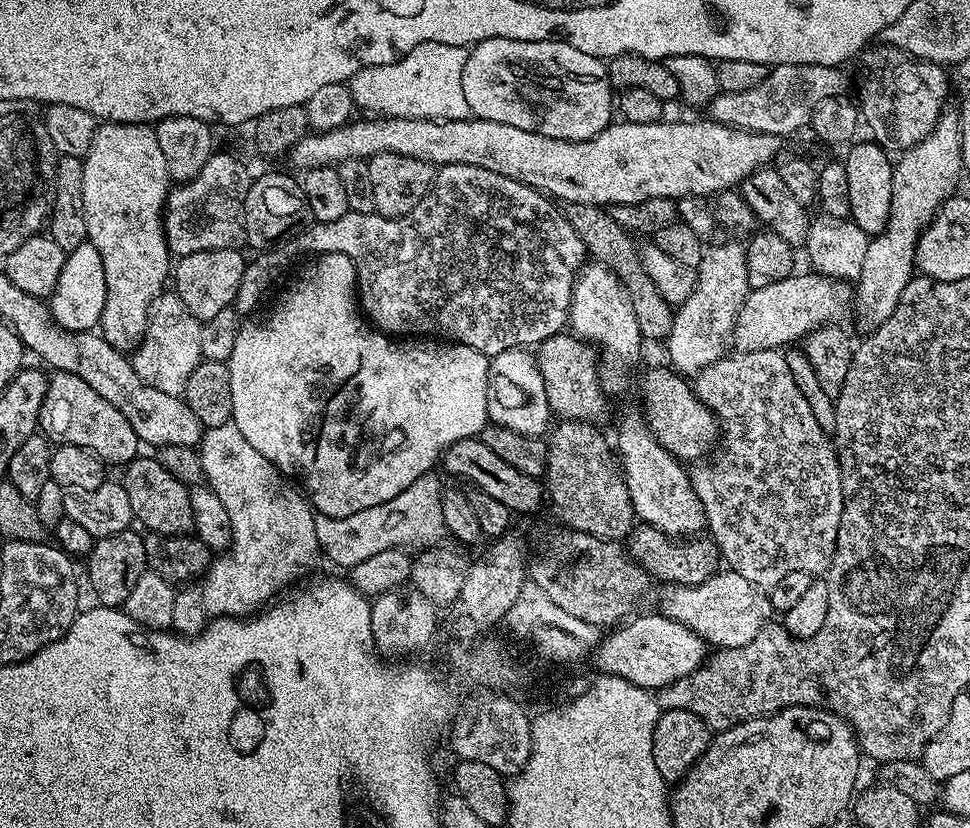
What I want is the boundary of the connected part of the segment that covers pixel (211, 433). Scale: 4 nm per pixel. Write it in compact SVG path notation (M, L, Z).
M229 422L207 429L200 437L198 451L207 487L211 488L214 494L218 494L218 502L222 502L222 506L226 508L232 527L232 543L227 553L229 556L217 555L202 577L204 605L212 618L247 618L261 606L267 605L281 589L291 585L291 580L299 572L319 566L322 553L318 546L318 533L314 531L317 513L299 491L296 493L284 488L285 481L278 475L278 469L269 460L262 458L262 454L258 454L258 450L254 450L250 442L246 442L242 430L238 430L236 424Z

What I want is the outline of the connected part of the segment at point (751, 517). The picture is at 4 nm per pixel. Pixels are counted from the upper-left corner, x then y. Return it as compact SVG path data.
M774 348L728 354L694 377L696 397L716 415L721 425L736 428L736 437L721 439L711 459L691 469L692 485L704 507L707 527L712 527L710 536L720 548L723 563L742 574L746 582L754 582L754 586L765 590L778 586L778 581L794 570L813 574L829 571L844 505L840 463L836 461L833 441L818 426L786 366L784 355Z

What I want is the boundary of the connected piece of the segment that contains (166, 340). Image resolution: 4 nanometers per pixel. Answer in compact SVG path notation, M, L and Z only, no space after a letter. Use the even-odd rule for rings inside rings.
M168 290L163 293L158 304L158 311L151 317L144 338L136 345L131 353L132 368L154 390L162 390L162 394L184 395L186 378L194 374L202 359L202 330L201 321L190 314L176 297L175 291Z

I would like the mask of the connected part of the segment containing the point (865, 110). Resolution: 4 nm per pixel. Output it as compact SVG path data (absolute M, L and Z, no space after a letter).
M883 42L865 48L858 57L859 64L860 69L857 70L856 76L854 72L854 92L856 88L854 96L858 101L859 119L872 135L869 137L888 150L893 150L892 148L903 150L918 146L918 142L922 142L922 138L926 138L930 130L934 130L938 118L949 103L948 76L944 73L947 71L941 65L919 60Z

